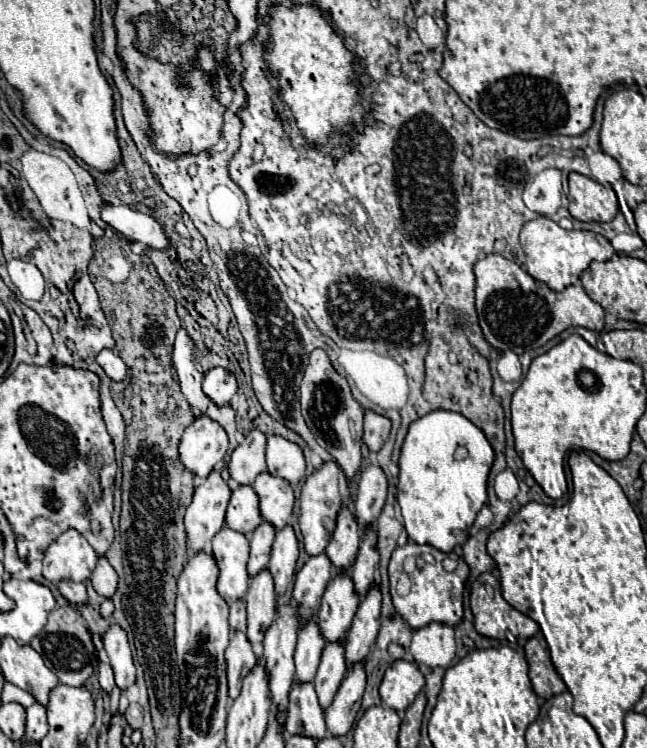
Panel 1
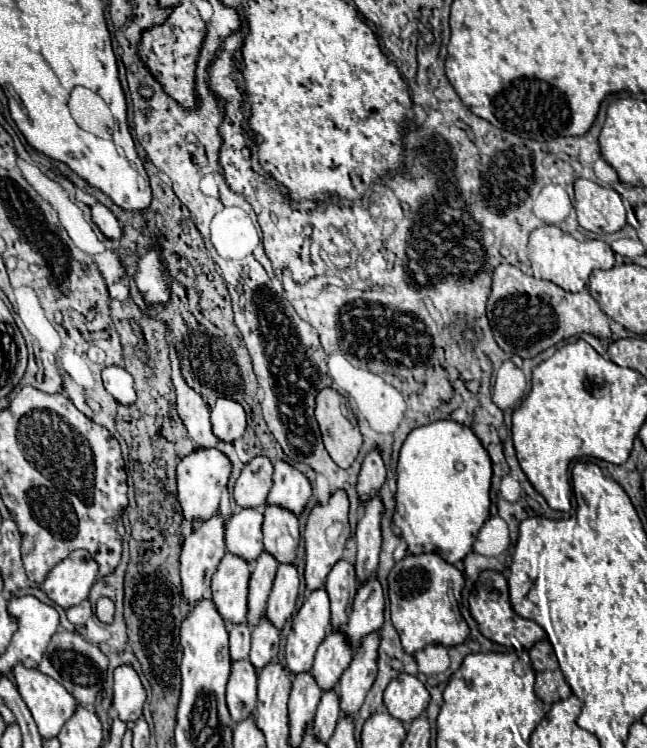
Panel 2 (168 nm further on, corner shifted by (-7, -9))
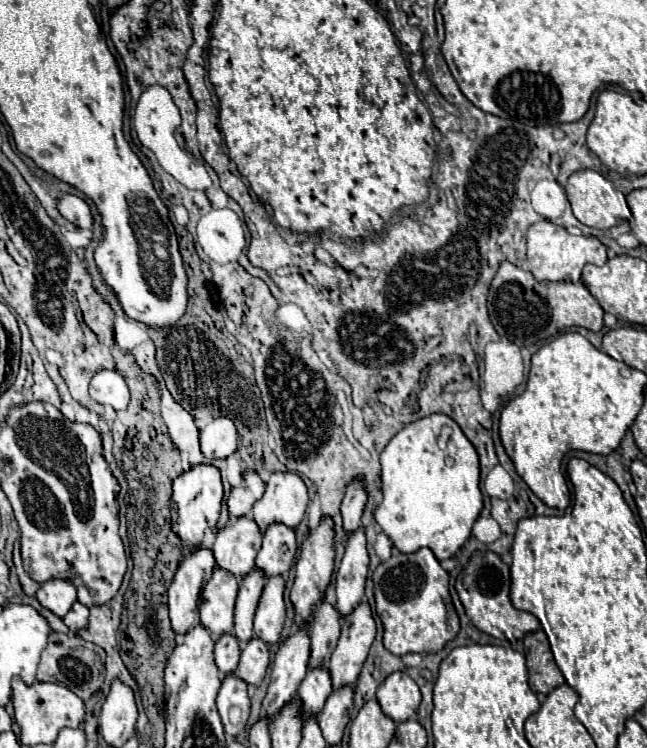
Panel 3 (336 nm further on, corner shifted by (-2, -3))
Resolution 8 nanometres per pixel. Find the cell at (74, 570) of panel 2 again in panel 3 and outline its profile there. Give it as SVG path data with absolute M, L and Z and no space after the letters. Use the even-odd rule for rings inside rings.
M55 578L41 584L35 596L45 608L53 610L59 618L63 618L77 600L77 588L69 578Z

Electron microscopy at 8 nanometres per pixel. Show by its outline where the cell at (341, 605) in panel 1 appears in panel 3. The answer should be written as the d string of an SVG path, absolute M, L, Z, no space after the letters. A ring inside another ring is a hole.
M317 666L307 672L305 680L299 686L299 698L303 700L303 714L319 714L329 692L333 692L331 674L327 668Z

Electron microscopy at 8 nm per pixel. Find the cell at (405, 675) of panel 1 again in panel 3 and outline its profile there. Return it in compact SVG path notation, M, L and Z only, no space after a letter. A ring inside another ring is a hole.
M393 672L377 688L377 702L389 718L403 722L415 716L421 702L421 692L407 672Z

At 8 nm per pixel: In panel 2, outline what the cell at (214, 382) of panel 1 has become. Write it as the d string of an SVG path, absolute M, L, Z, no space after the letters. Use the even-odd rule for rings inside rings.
M218 398L210 408L212 416L212 432L222 442L234 442L244 434L246 414L244 408L228 398Z

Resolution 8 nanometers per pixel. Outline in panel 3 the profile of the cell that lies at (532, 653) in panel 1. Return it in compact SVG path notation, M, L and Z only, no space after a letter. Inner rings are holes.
M543 630L525 636L525 658L529 670L529 686L533 692L549 694L557 686L565 684L565 678L553 660L551 646Z

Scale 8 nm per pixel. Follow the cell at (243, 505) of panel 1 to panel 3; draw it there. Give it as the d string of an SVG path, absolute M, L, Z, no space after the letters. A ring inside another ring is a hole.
M249 516L233 518L233 522L217 532L213 546L217 566L245 576L255 566L255 556L261 548L261 530Z

